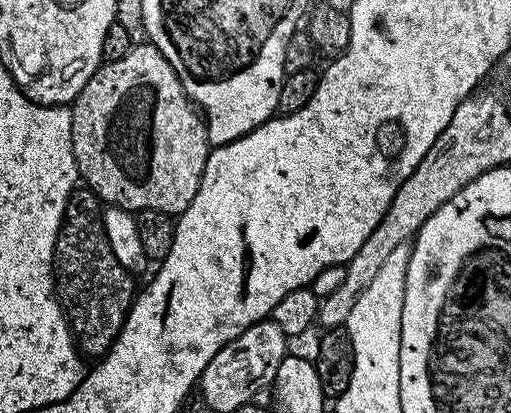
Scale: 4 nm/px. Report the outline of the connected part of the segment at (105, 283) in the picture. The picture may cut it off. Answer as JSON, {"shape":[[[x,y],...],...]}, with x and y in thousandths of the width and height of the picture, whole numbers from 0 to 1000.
{"shape":[[[159,448],[141,462],[119,528],[119,552],[104,605],[104,673],[112,722],[127,751],[145,823],[168,862],[196,864],[233,816],[241,777],[260,746],[262,659],[233,642],[217,584],[202,554],[202,494],[184,462]]]}

